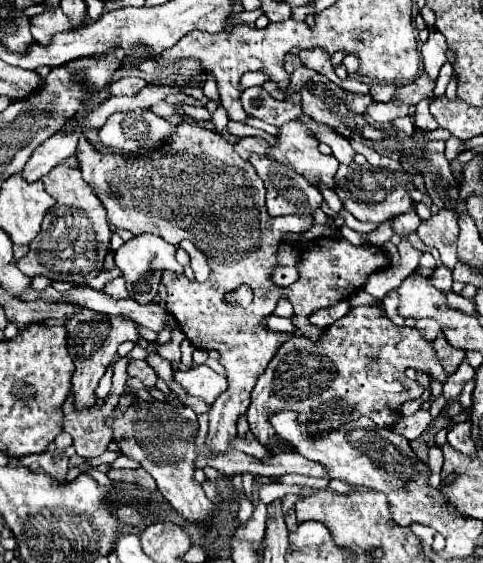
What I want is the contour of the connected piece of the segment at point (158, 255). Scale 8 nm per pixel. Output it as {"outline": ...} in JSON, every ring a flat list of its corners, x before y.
{"outline":[[138,235,132,241,124,243,116,251,114,261,124,273,124,281,126,281,130,297,134,301,138,301,140,305,152,303,154,297,158,295,158,283,160,283,160,277,162,277,162,267,182,267,174,257,174,245,166,243,164,239,160,239,156,235]]}

